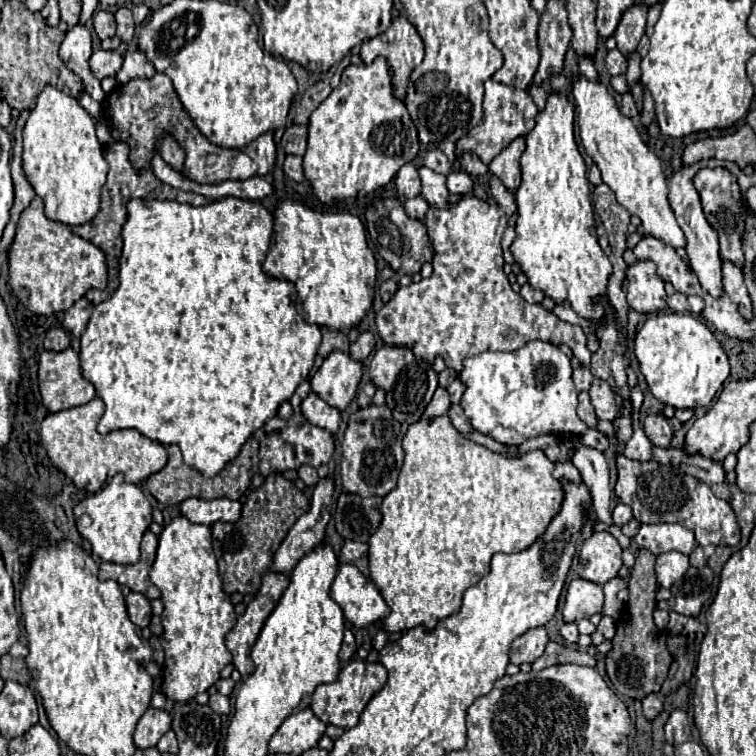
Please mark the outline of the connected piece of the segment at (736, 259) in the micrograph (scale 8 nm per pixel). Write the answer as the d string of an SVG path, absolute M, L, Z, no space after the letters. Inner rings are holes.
M706 167L706 169L700 169L694 175L692 181L694 181L696 191L700 193L702 207L704 207L704 213L706 213L708 223L720 235L720 257L722 259L730 259L732 263L736 263L738 267L742 267L744 253L740 249L740 241L742 241L742 235L744 235L746 207L742 205L742 193L740 193L740 187L736 183L736 177L730 171L722 169L722 167L716 167L716 169L708 169Z

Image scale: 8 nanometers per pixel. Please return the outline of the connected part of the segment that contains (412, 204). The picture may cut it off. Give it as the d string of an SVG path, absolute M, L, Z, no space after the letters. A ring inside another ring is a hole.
M414 197L414 199L408 199L406 203L404 203L404 209L406 209L406 213L412 217L412 219L424 219L424 215L426 215L426 211L428 211L428 203L426 203L426 199L422 199L422 197Z

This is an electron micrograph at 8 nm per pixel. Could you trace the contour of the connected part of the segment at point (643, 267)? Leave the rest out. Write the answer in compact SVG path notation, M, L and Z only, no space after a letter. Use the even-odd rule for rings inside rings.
M638 261L628 267L628 305L638 313L654 313L668 309L664 281L656 277L656 265L652 261Z

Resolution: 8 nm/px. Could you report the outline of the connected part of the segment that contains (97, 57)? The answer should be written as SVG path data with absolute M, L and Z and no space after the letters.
M96 51L90 57L90 69L94 77L104 79L104 77L114 77L124 63L124 57L118 51Z

